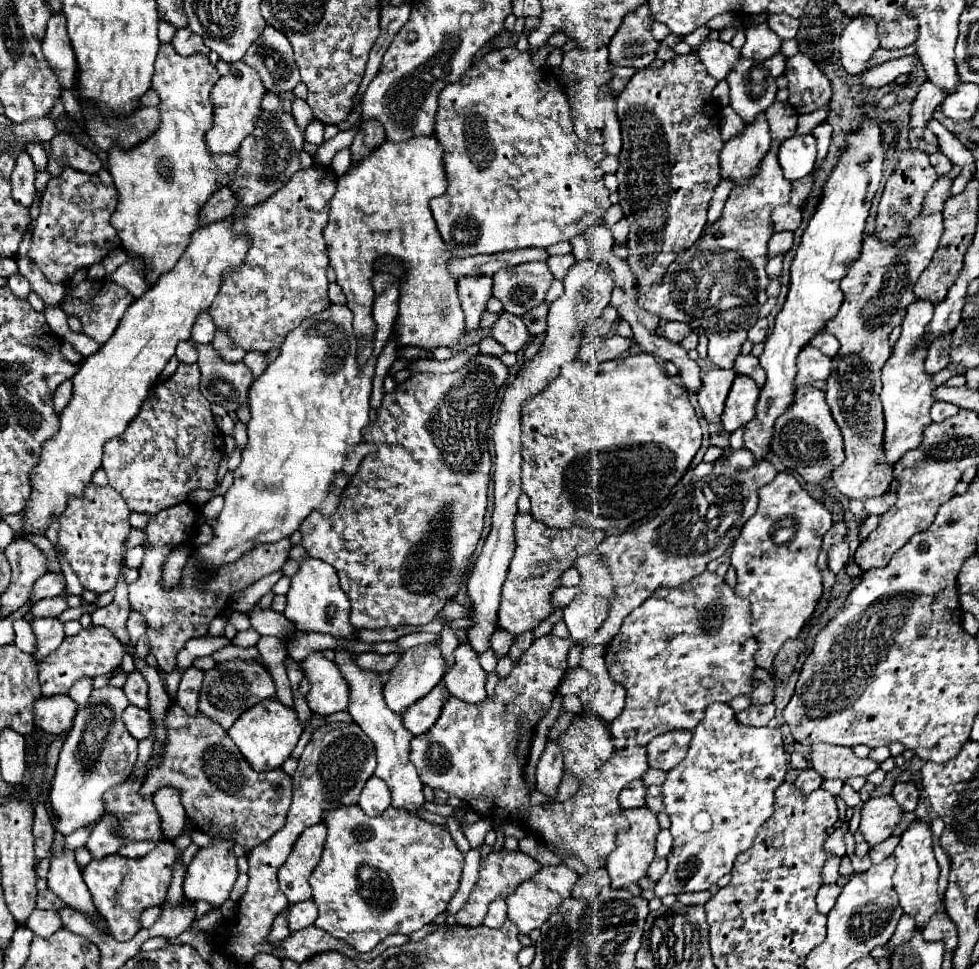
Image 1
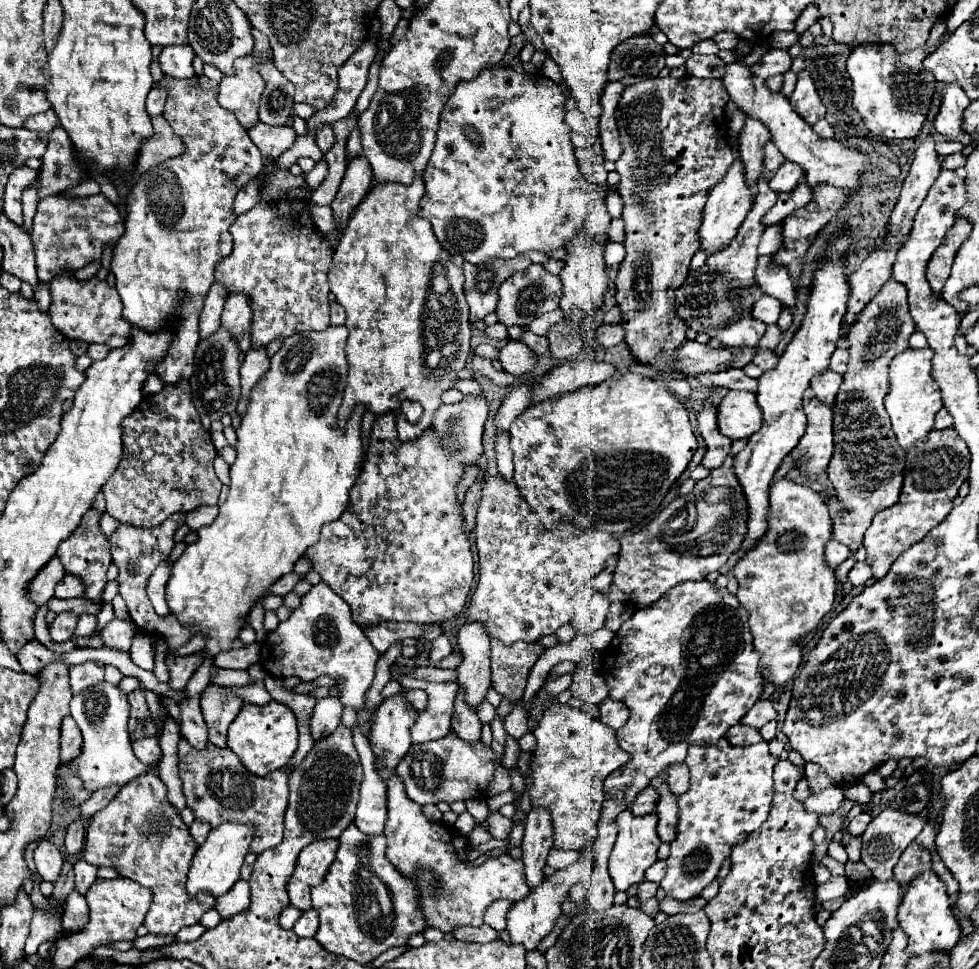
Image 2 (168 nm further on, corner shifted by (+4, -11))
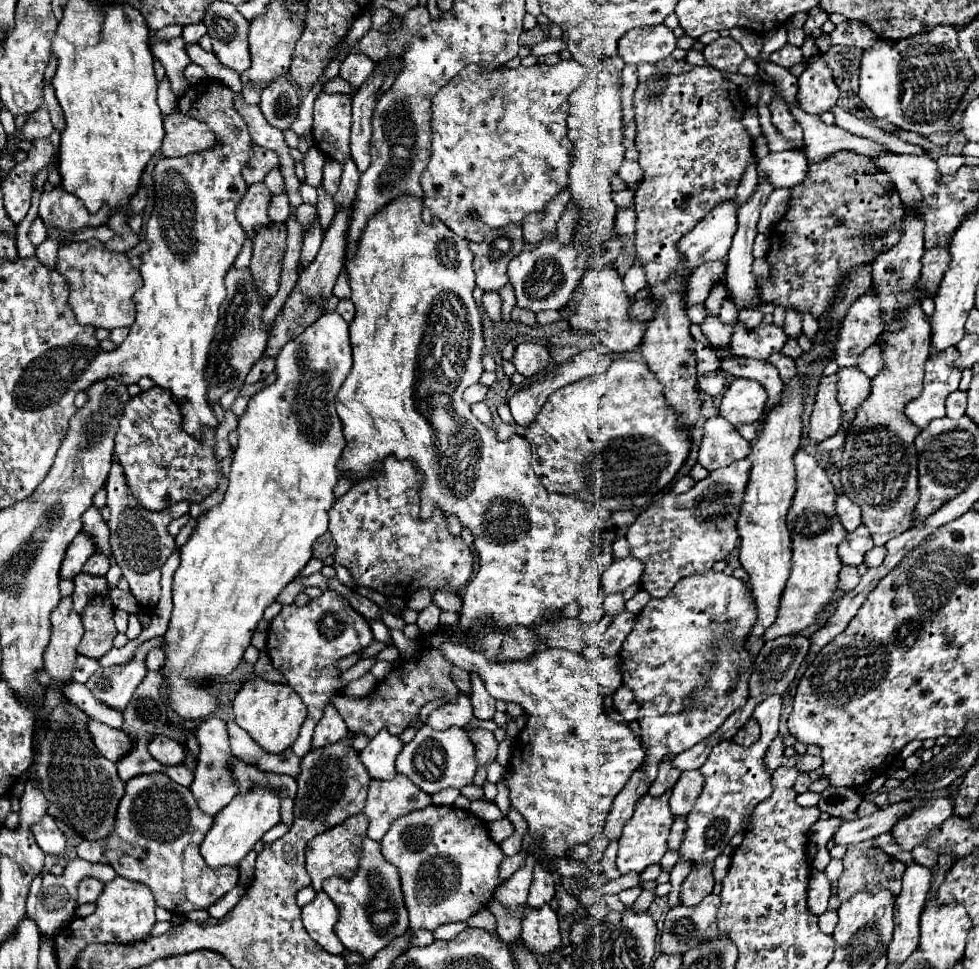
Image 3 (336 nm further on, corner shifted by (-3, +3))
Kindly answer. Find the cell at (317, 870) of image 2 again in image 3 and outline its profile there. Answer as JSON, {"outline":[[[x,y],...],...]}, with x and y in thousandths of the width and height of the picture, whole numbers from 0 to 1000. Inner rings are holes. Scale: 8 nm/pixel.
{"outline":[[[364,840],[360,844],[355,844],[353,848],[337,854],[335,859],[325,861],[323,865],[319,865],[313,873],[313,900],[319,906],[319,916],[323,921],[329,918],[329,908],[337,906],[337,904],[351,904],[358,906],[364,900],[366,894],[366,879],[370,875],[368,871],[368,863],[374,861],[374,852],[376,852],[376,844],[372,844],[372,840]]]}

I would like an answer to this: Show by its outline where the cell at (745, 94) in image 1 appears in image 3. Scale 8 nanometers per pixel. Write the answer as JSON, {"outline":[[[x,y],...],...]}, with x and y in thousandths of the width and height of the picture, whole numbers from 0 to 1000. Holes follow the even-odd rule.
{"outline":[[[776,184],[774,190],[772,190],[772,196],[768,198],[768,202],[762,206],[762,211],[758,211],[754,215],[754,237],[750,241],[750,248],[748,248],[748,256],[744,260],[744,268],[742,268],[742,293],[744,297],[748,299],[748,305],[752,310],[754,316],[772,316],[770,314],[770,305],[772,305],[772,289],[768,285],[768,252],[770,252],[770,246],[772,246],[772,231],[774,231],[774,225],[776,225],[776,217],[784,204],[784,200],[789,198],[789,190],[784,188],[784,184]]]}

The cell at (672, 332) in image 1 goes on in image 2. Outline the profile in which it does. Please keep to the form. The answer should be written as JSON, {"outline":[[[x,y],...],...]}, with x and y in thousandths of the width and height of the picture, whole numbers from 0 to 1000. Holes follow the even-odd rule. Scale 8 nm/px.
{"outline":[[[702,351],[689,365],[689,374],[687,380],[692,384],[698,386],[716,386],[716,384],[739,384],[745,380],[759,380],[769,372],[769,363],[773,363],[773,359],[759,359],[757,363],[753,363],[751,359],[724,359],[722,355],[714,355],[714,353],[706,353]]]}

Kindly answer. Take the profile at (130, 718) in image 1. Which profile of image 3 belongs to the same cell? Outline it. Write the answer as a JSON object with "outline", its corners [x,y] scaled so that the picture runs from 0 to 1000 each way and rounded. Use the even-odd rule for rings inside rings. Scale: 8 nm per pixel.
{"outline":[[[163,757],[153,764],[151,776],[163,788],[184,788],[188,784],[188,772],[180,764],[170,762],[170,760],[163,760]]]}

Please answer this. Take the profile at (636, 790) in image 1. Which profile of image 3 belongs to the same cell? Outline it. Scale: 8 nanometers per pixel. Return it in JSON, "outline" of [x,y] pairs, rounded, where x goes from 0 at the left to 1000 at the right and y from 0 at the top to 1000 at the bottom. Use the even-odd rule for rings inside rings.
{"outline":[[[678,786],[678,791],[674,791],[672,803],[666,807],[662,819],[666,819],[668,824],[674,824],[678,817],[682,817],[691,809],[693,801],[695,801],[695,795],[691,795],[686,791],[686,786]]]}

